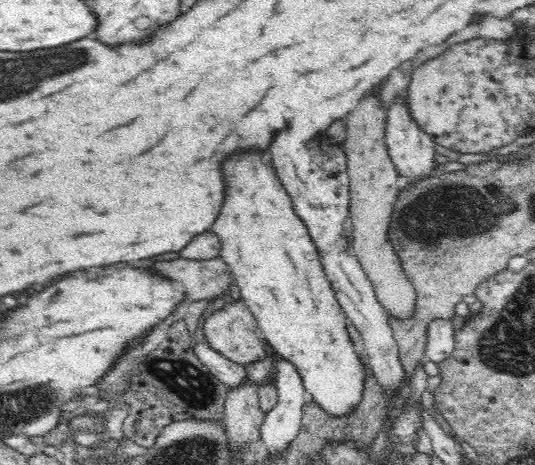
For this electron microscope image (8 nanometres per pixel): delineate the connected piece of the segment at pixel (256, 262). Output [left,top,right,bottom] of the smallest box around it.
[212,152,366,416]

